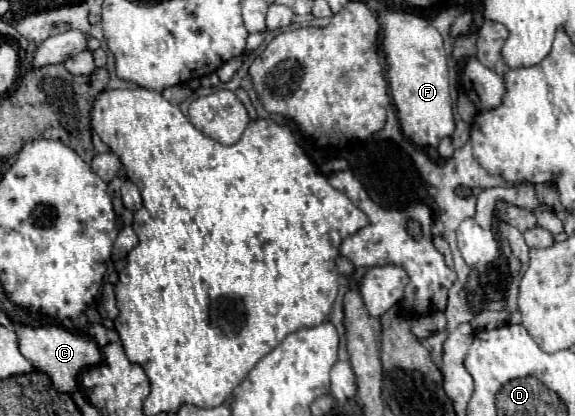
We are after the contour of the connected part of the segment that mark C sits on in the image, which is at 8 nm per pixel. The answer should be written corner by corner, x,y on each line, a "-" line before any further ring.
18,326
16,334
20,338
22,356
28,358
36,370
42,370
44,374
48,374
52,380
52,386
58,392
66,392
66,394
76,392
78,390
78,374
82,372
82,368
98,366
98,362
102,360
100,350
92,338
88,338
88,336
84,338
82,334
68,332
62,326
42,326
42,328

